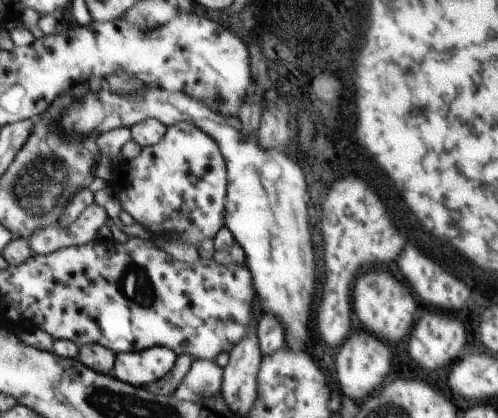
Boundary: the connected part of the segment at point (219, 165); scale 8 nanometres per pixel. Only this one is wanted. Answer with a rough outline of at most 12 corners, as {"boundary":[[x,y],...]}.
{"boundary":[[191,122],[112,168],[121,210],[199,248],[225,225],[227,161]]}

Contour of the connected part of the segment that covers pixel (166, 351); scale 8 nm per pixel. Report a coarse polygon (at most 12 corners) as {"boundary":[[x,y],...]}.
{"boundary":[[171,347],[115,356],[111,374],[135,387],[160,380]]}

